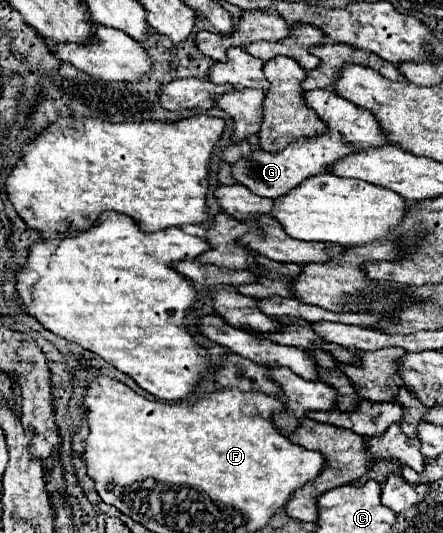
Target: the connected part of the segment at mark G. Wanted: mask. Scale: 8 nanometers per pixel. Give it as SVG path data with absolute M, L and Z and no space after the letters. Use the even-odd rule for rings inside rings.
M325 88L307 90L303 92L303 100L309 108L315 110L317 118L325 122L327 132L317 138L299 138L279 152L265 152L259 148L251 154L245 154L235 164L231 164L231 176L239 184L247 186L253 194L263 196L263 198L279 198L281 194L287 194L291 188L299 186L305 178L315 176L319 172L327 172L327 168L335 160L351 152L389 144L387 136L381 132L381 126L371 116L371 112L359 106L353 106L345 98L339 98L333 90L325 90Z

